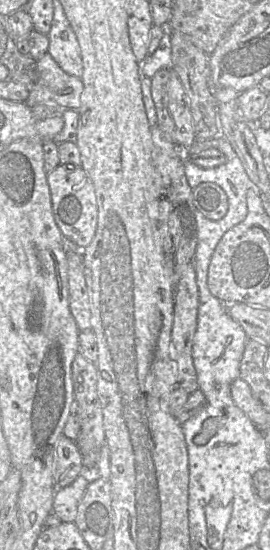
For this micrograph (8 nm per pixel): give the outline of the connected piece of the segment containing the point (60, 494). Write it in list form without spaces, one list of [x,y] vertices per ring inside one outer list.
[[[80,475],[72,484],[57,488],[52,513],[64,523],[74,522],[78,506],[89,484],[90,481],[88,481],[87,477]]]

